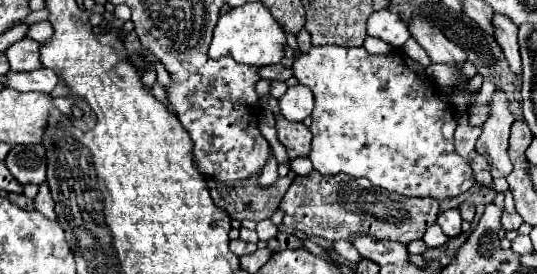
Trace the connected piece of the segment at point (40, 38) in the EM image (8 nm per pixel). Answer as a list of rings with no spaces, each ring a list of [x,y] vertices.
[[[37,22],[33,26],[29,26],[29,32],[27,32],[29,38],[37,40],[39,44],[45,44],[45,40],[49,40],[53,36],[53,28],[49,22]]]

